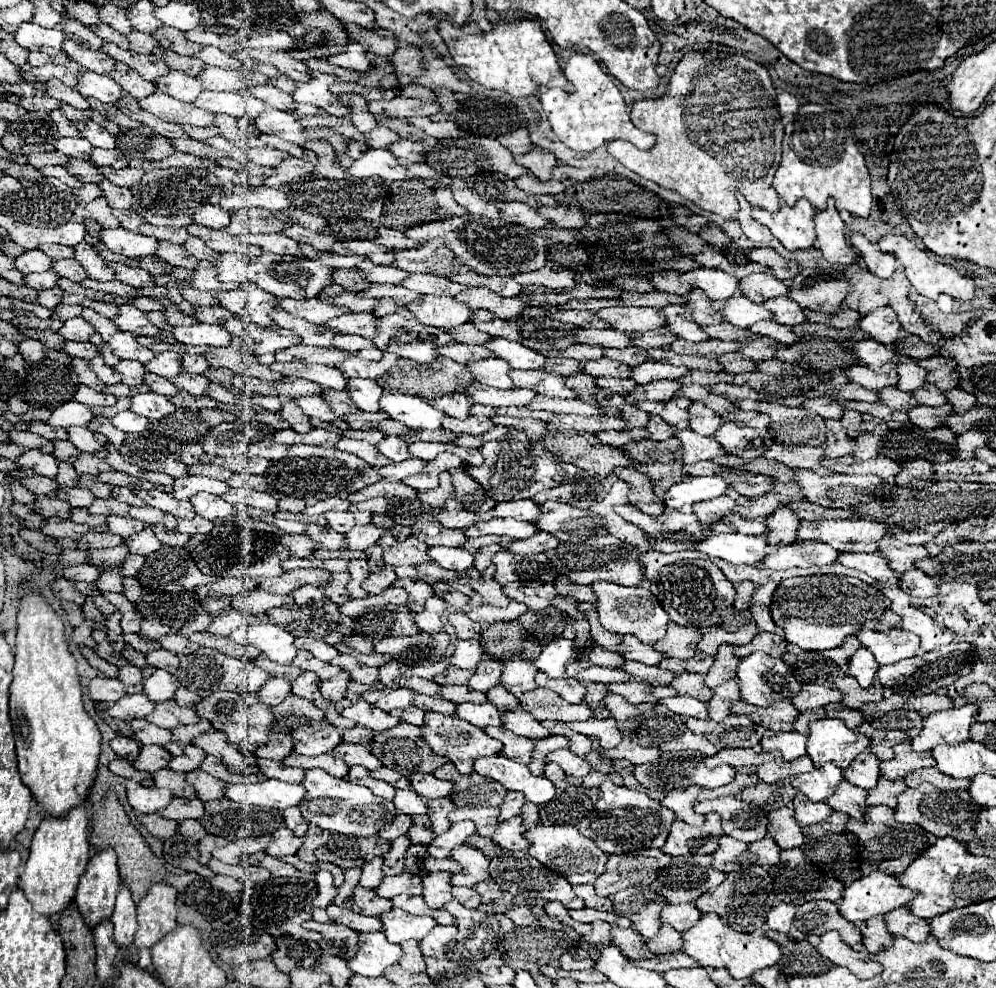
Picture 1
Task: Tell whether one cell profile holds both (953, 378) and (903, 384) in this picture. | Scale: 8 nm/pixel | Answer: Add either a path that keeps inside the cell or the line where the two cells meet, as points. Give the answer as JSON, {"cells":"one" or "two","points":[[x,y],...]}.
{"cells":"two","points":[[918,361],[919,366],[927,370],[926,383]]}

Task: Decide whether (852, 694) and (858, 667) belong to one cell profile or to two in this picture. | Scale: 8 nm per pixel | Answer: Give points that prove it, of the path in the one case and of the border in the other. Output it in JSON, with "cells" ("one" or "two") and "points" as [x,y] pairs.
{"cells":"two","points":[[847,675],[851,676],[852,679],[855,679],[856,683],[859,684],[861,688],[868,688],[875,680]]}

